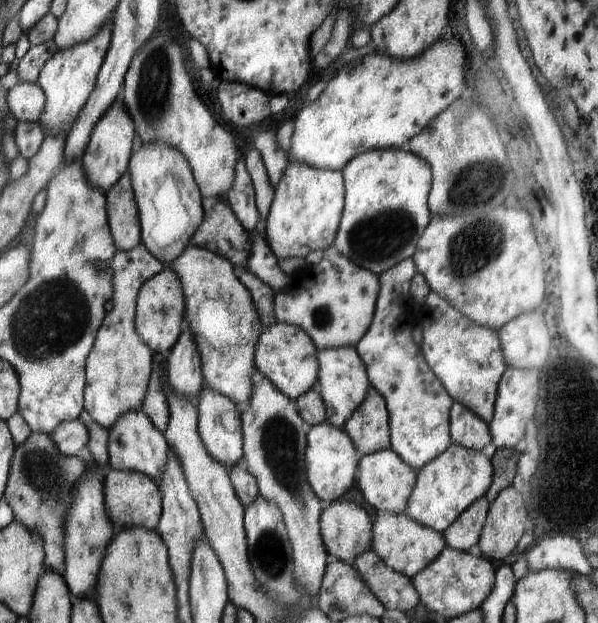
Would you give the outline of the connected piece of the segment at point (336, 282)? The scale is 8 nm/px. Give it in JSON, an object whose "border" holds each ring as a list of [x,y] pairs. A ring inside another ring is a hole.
{"border":[[[256,231],[247,234],[251,254],[244,269],[273,289],[275,321],[302,328],[318,350],[344,346],[354,348],[372,323],[380,289],[379,275],[344,257],[333,243],[325,249],[322,260],[310,273],[288,275],[280,269],[278,259],[266,239],[256,234]]]}

